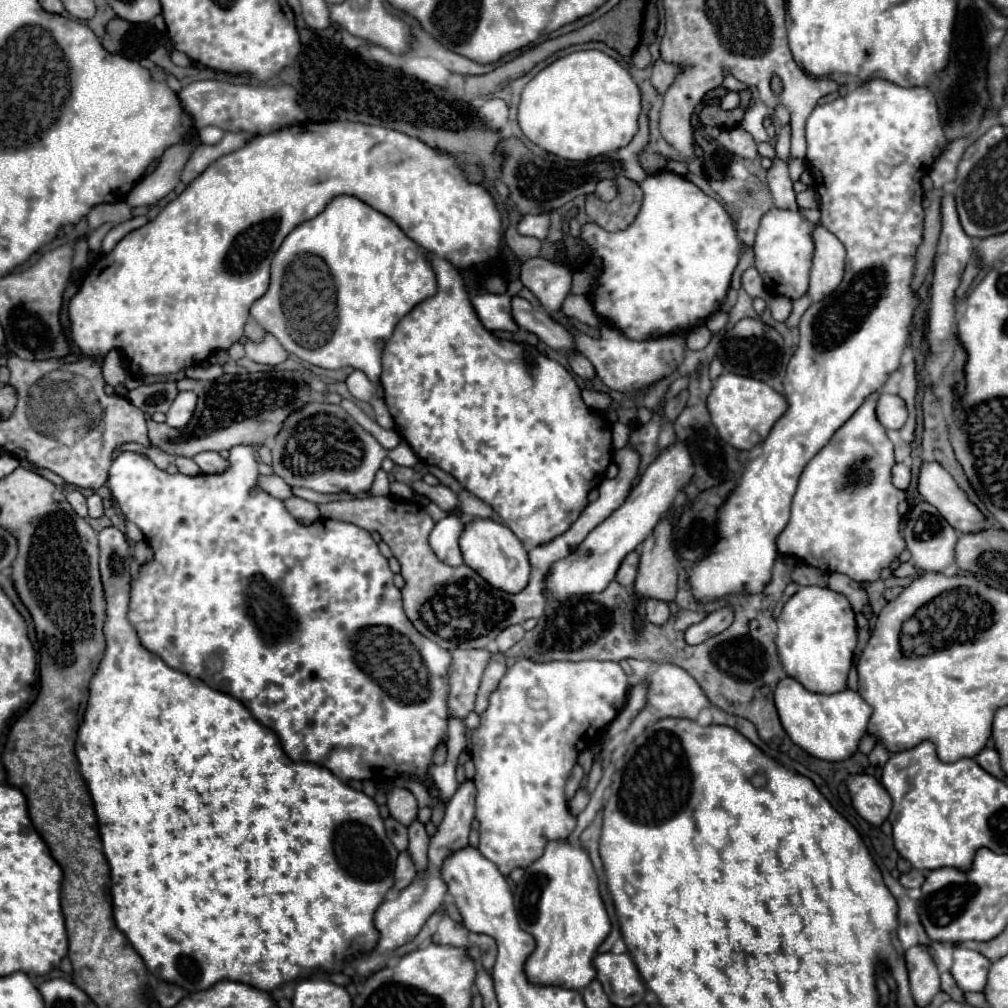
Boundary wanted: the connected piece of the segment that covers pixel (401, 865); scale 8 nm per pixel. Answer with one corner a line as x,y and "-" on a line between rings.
402,851
398,855
398,861
396,861
396,871
394,871
396,883
394,883
394,889
398,889
398,891
404,889
406,885
412,883
414,877
416,877
416,865
414,865
410,853
408,851

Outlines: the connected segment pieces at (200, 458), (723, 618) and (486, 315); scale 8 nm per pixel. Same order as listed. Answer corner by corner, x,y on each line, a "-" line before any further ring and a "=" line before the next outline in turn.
212,453
212,455
194,455
192,459
198,463
202,473
222,473
228,467
228,461
222,459
218,453
=
724,605
722,609
710,613
702,623
692,625
686,631
686,641
688,643
702,643
702,641
722,633
724,629
728,629
732,621
734,621
734,609
730,605
=
482,293
482,295
474,295
470,301
480,323
488,331
516,331
518,329
510,313
510,295

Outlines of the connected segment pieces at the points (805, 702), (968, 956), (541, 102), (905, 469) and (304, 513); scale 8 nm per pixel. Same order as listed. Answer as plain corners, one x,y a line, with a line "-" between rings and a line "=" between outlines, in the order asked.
786,677
778,683
774,697
782,727
806,753
824,761
844,761
858,751
858,743
866,735
872,707
856,691
846,689
832,695
820,695
804,689
796,679
=
964,945
954,947
954,965
950,971
964,993
984,991
988,979
988,967
990,959
986,959
982,953
972,951
=
574,51
542,69
522,91
518,123
540,149
584,161
626,147
638,131
640,89
626,67
602,51
=
896,463
894,469
892,469
892,483
898,487
898,489
908,489
910,485
910,467
904,465
904,463
=
288,497
286,499
286,509
302,525
310,525
310,523
320,519
318,507
314,503
306,501
306,499
300,499
300,497

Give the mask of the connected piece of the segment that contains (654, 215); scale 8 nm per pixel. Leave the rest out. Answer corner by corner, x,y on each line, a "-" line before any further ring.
666,171
648,175
640,187
644,191
642,209
626,231
608,233
594,223
586,223
582,227
582,239
590,245
592,255
600,257
604,263
598,283
590,293
594,311
606,317
610,325
626,337
638,341
648,339
654,333
674,333
688,327
692,331
700,319
710,317
726,297
732,273
740,259
740,243
732,227
732,219
724,207
716,199
708,197
700,187

